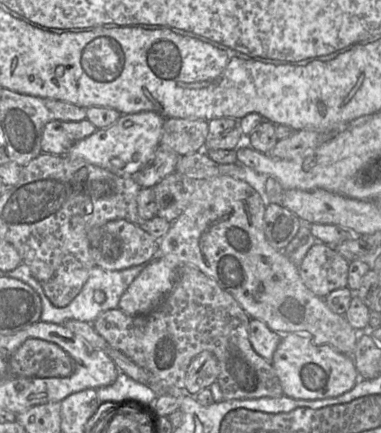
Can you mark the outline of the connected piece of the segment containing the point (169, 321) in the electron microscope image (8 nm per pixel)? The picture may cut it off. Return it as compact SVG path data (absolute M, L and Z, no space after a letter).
M181 265L177 269L173 289L154 310L147 314L134 316L120 309L107 310L95 319L92 326L111 347L122 352L149 372L157 382L169 388L183 389L191 360L202 351L209 351L215 355L220 367L217 382L225 400L281 397L283 390L272 364L258 355L249 341L250 320L251 317L239 303L213 279L192 265Z

